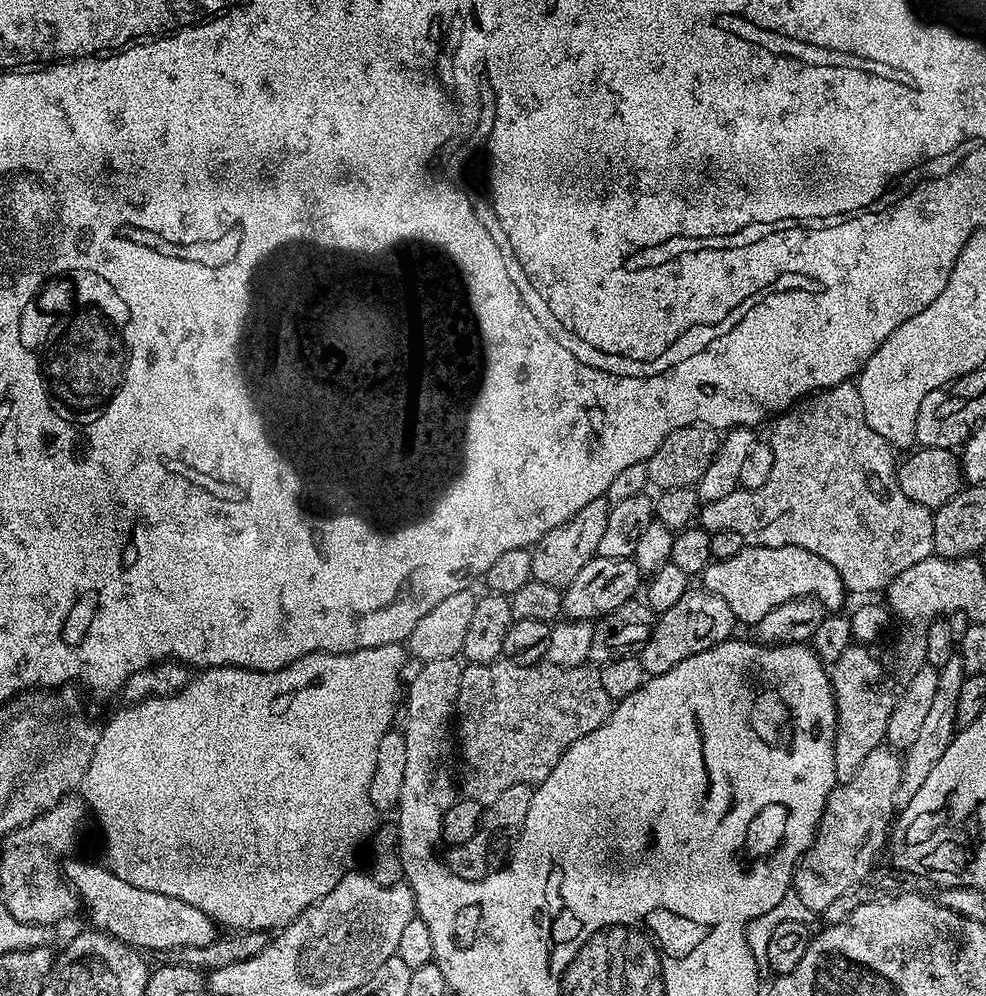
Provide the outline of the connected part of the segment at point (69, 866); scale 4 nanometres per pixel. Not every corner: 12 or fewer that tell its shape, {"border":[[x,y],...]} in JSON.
{"border":[[103,863],[62,875],[91,927],[167,953],[216,940],[198,906],[141,890]]}

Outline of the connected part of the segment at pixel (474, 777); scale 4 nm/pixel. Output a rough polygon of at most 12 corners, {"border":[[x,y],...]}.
{"border":[[596,666],[460,674],[458,788],[541,784],[608,721]]}

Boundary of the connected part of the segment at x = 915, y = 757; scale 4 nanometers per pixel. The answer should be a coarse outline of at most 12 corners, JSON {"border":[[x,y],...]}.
{"border":[[953,658],[918,738],[902,756],[897,801],[908,804],[958,731],[966,675]]}

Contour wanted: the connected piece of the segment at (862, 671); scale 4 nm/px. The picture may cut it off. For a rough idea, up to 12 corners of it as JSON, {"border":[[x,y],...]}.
{"border":[[860,642],[830,665],[834,774],[885,743],[924,642],[879,656]]}

